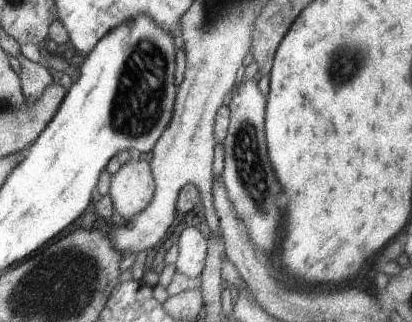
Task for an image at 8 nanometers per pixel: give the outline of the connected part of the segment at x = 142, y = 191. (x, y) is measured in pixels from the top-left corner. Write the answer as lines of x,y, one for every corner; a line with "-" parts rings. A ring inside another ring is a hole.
129,160
111,175
110,184
108,195
119,218
127,219
142,212
155,193
154,177
146,160

